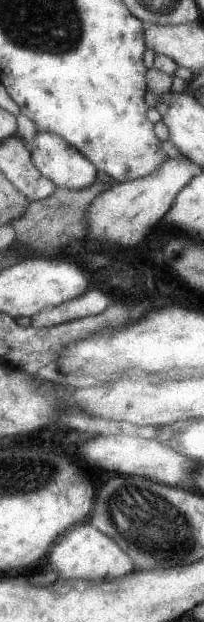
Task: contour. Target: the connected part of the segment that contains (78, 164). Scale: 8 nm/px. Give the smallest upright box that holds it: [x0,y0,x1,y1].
[30,131,98,190]

